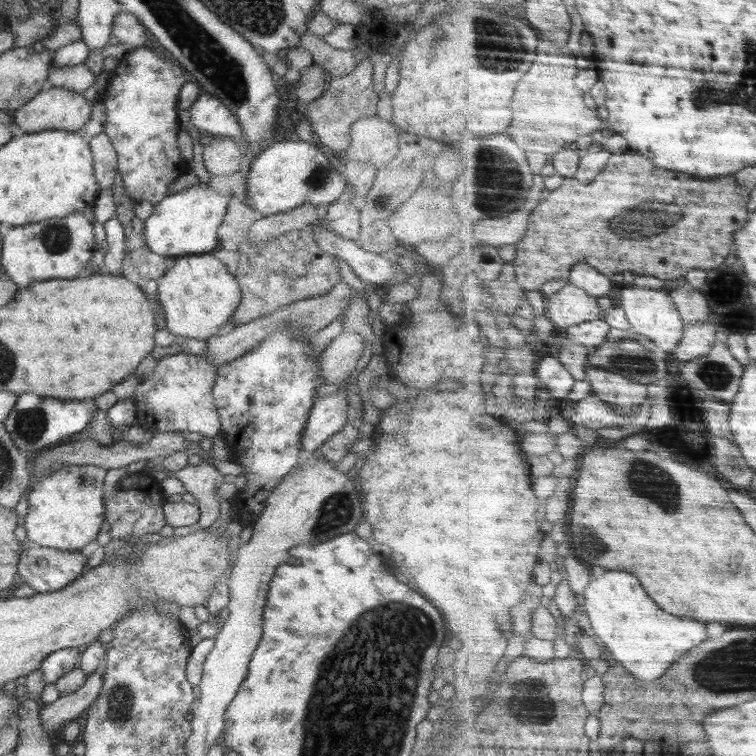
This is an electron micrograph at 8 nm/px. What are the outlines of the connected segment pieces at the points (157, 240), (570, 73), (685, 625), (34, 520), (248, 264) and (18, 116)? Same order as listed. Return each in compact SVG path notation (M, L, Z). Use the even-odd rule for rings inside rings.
M202 184L167 196L162 203L154 207L152 214L144 221L141 237L143 243L156 254L174 258L180 255L214 252L221 246L216 230L226 216L230 200L230 194L218 194L210 186Z
M542 52L526 78L520 82L516 92L516 122L510 126L510 134L520 146L532 152L557 154L562 148L574 147L580 136L593 135L607 126L607 122L598 115L597 109L586 104L584 90L576 86L576 76L580 68L576 66L574 56L558 56ZM550 140L550 142L538 142Z
M610 570L592 578L590 588L581 598L584 613L588 615L598 641L603 642L620 665L630 669L641 680L657 680L682 654L690 652L709 640L709 626L694 618L672 616L662 610L654 598L648 596L640 580L630 572Z
M70 465L38 480L28 494L28 513L23 527L37 546L58 550L82 550L96 540L105 522L104 476L107 470L94 465Z
M311 224L272 237L268 244L262 244L262 250L252 248L250 242L242 242L235 279L238 280L242 298L232 313L229 328L252 322L293 302L322 296L330 292L336 283L342 282L339 264L314 242Z
M47 86L44 90L34 95L26 104L11 112L13 122L20 126L26 133L36 133L46 130L69 131L79 133L84 124L90 119L92 102L83 94L67 88Z

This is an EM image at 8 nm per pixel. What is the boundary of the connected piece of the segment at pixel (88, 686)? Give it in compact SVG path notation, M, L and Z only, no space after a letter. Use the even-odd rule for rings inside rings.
M102 673L87 676L86 683L66 696L60 696L56 701L43 705L40 708L42 730L52 734L54 730L62 728L70 721L75 720L88 708L102 690Z

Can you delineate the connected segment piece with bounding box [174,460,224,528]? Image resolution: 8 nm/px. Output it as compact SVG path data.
M208 461L174 471L174 476L182 481L186 492L198 500L200 518L196 524L199 528L209 528L220 516L220 499L216 498L218 488L224 482L224 476Z

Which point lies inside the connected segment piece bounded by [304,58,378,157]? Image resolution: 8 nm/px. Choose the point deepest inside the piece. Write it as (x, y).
(348, 98)

